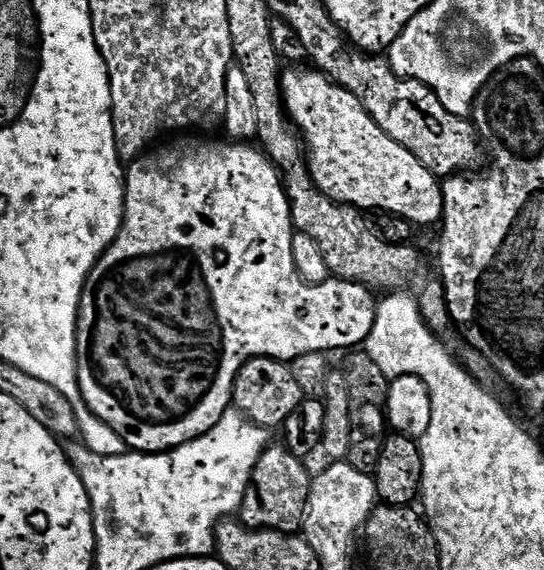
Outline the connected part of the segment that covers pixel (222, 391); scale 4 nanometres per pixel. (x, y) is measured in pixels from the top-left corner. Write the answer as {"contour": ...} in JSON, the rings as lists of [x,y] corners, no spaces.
{"contour":[[[202,138],[187,139],[190,140],[187,144],[178,144],[175,148],[155,147],[153,150],[147,150],[125,169],[126,201],[124,202],[122,225],[116,234],[116,238],[112,242],[112,246],[108,246],[108,250],[99,258],[94,269],[88,274],[86,285],[82,291],[82,301],[78,307],[78,385],[80,386],[80,394],[84,398],[88,410],[92,410],[92,414],[96,414],[96,418],[100,418],[100,422],[106,422],[120,438],[124,438],[127,449],[135,452],[170,452],[174,448],[184,446],[204,434],[208,434],[208,430],[212,430],[212,426],[216,426],[216,422],[220,422],[220,418],[224,413],[231,411],[236,374],[240,374],[243,366],[250,360],[256,359],[257,356],[267,356],[273,360],[291,362],[300,355],[312,354],[313,352],[332,354],[337,348],[354,350],[359,346],[365,345],[368,334],[374,325],[376,296],[371,289],[366,288],[362,284],[353,284],[347,280],[339,280],[337,278],[329,278],[320,285],[308,285],[302,280],[296,270],[296,263],[293,262],[292,240],[295,231],[294,223],[290,217],[290,203],[286,197],[282,180],[278,177],[278,171],[274,169],[274,165],[271,164],[266,153],[246,142],[227,142],[225,139],[222,139],[223,141],[198,139]]]}

